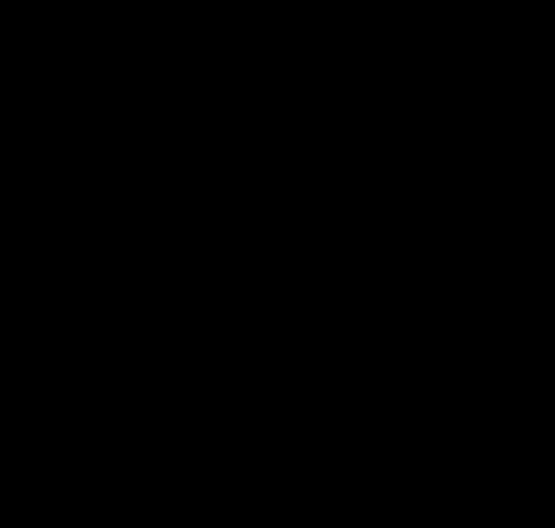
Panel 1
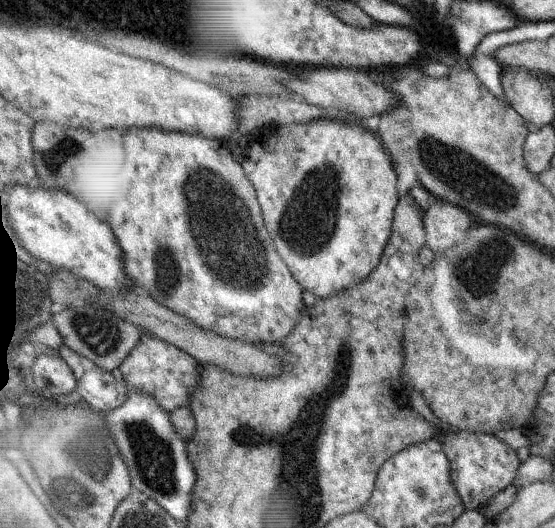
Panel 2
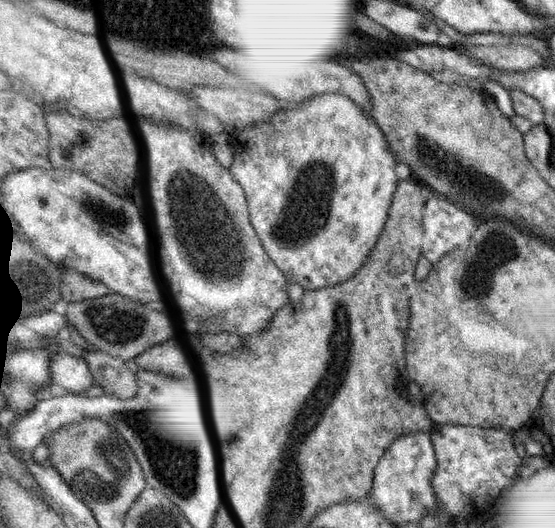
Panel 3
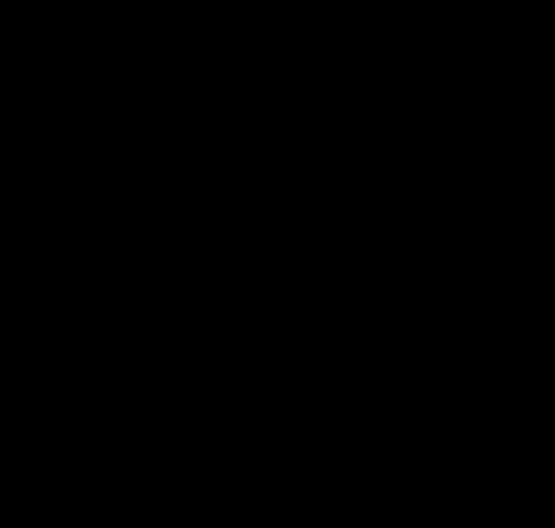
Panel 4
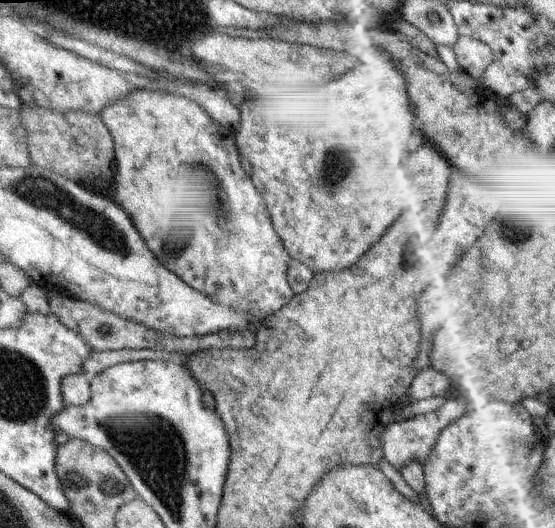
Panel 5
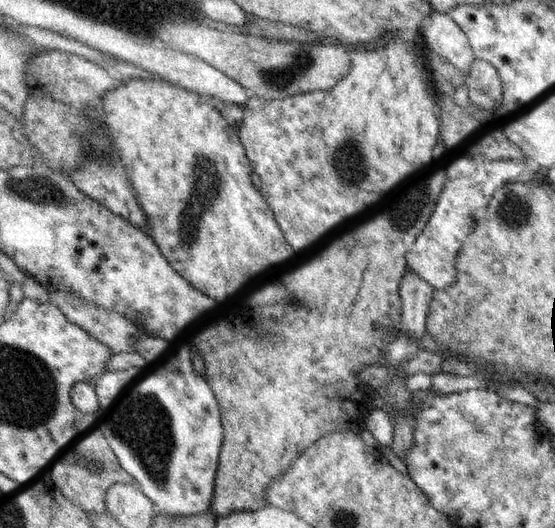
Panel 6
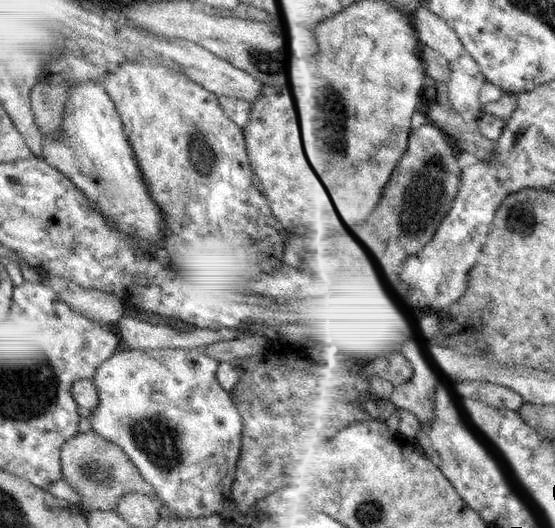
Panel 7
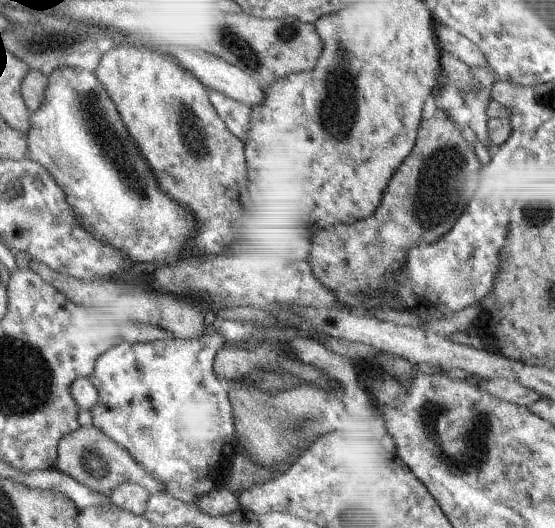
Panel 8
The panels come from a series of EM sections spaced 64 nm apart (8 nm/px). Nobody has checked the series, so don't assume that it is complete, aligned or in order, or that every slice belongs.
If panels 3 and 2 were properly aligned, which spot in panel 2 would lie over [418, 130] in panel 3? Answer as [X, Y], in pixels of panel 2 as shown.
[425, 128]

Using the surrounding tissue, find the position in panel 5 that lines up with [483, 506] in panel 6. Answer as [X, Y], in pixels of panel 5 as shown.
[491, 519]

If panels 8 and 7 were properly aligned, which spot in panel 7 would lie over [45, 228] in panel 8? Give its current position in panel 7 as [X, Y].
[51, 232]

